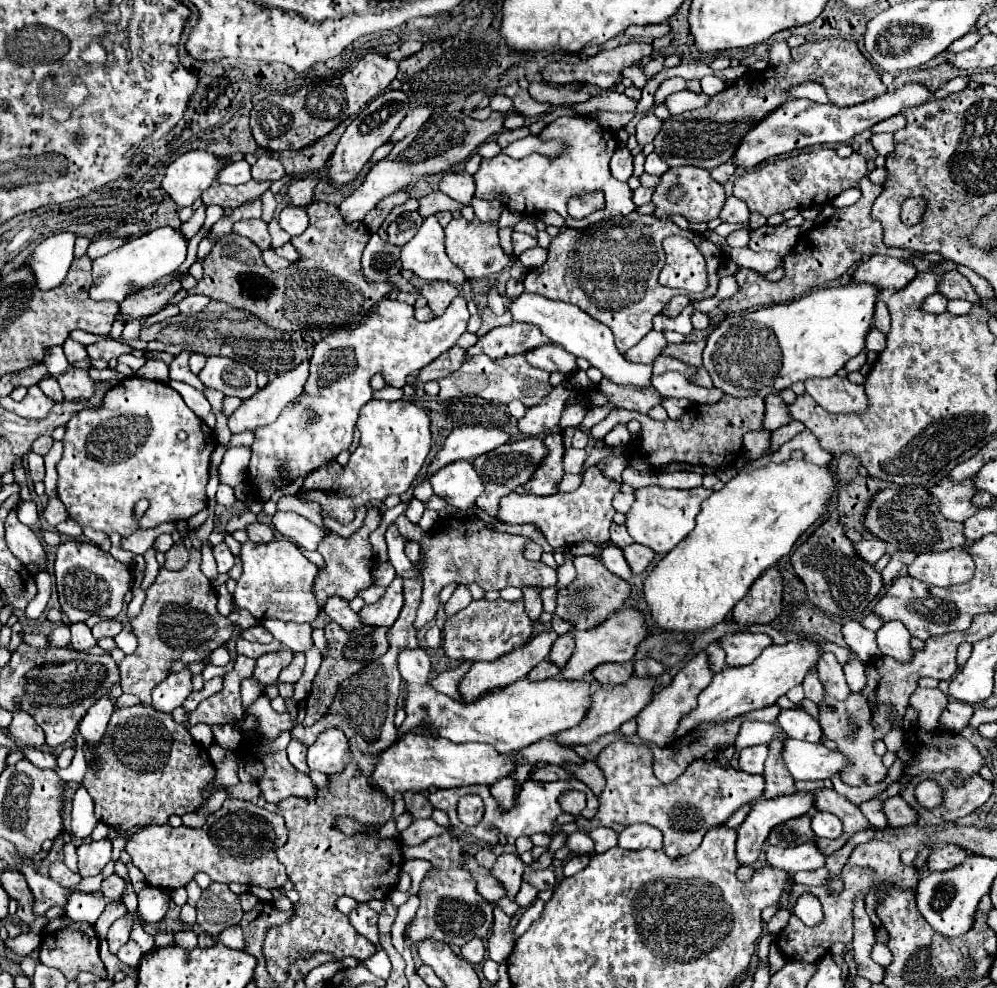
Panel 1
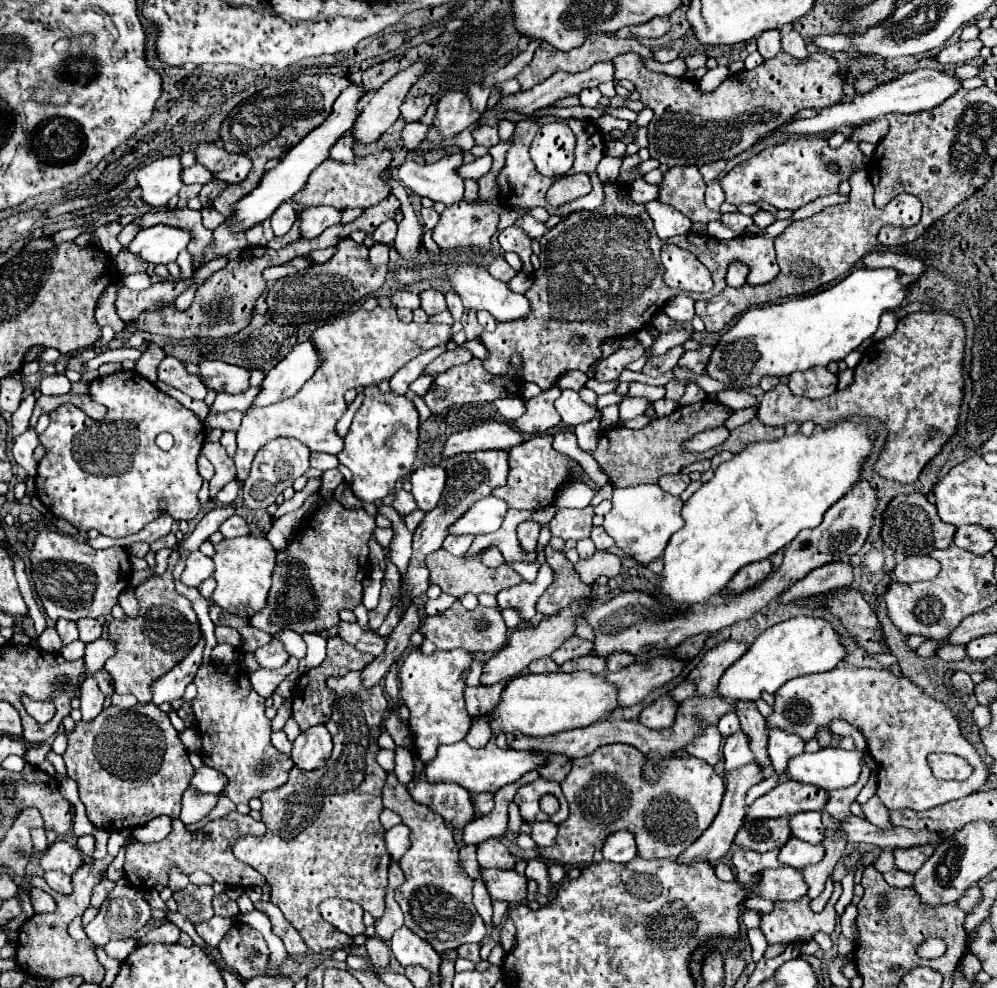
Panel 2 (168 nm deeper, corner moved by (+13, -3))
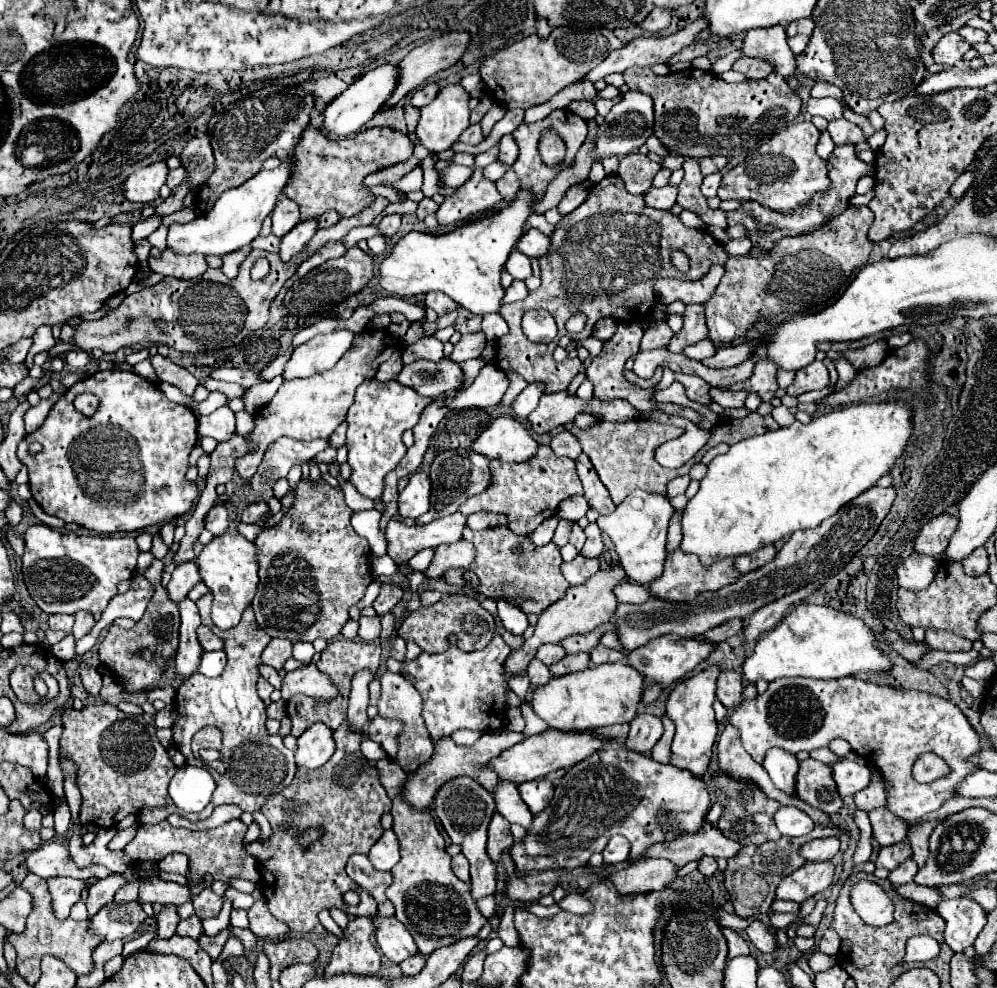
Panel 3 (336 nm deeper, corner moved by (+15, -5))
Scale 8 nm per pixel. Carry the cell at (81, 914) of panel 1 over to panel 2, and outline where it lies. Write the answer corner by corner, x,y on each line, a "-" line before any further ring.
30,889
30,899
32,899
32,907
36,913
52,913
54,911
54,899
40,891
40,889

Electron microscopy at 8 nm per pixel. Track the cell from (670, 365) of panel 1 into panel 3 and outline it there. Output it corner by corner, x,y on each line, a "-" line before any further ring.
704,303
686,305
684,327
672,337
668,349
672,353
680,353
686,345
692,345
692,343
706,339
706,335
708,335
708,329
706,329
706,321
704,321

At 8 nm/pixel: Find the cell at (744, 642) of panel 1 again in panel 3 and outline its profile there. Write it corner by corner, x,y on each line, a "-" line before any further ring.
712,665
708,669
704,669
702,673
698,673
696,677
690,677
686,681
680,681
666,703
666,715
674,721
676,733
674,733
674,741
672,741
672,755
670,755
670,765
680,767
690,771
696,777
702,777
704,771
708,769
710,757
712,757
712,745
716,741
716,733
718,733
718,723
714,719
714,709
712,703
716,699
716,679
722,673
720,667

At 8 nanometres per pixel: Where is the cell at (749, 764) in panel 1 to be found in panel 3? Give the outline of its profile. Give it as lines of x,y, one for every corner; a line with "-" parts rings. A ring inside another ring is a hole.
804,677
776,679
776,683
770,683
762,695
744,699
738,707
734,707
730,721
740,731
744,749
756,763
762,763
766,751
772,747
780,747
796,755
798,751
824,747
838,737
846,739
858,755
874,763
892,783
886,807
904,821
916,821
922,815
940,809
944,801
954,797
954,787
976,769
966,759
980,751
978,733
952,701
920,691
898,691
866,683
856,677
837,680
-
926,751
938,753
948,763
950,773
922,785
912,779
912,765
916,757

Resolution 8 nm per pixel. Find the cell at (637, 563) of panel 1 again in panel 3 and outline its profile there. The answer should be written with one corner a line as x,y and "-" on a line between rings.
578,555
574,561
562,563
560,571
570,585
582,585
588,577
592,577
596,571
600,571
600,561

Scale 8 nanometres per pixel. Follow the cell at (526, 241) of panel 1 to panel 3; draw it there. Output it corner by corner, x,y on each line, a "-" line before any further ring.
530,229
520,237
520,241
516,243
516,249
528,257
542,257
542,255
548,255
550,243
552,239
548,235
540,233
538,229

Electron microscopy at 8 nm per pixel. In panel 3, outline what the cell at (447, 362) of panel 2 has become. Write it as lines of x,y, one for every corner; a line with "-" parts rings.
482,331
462,335
462,339
456,343
456,347
454,347
450,359
456,361
456,363
468,361
468,359
476,359
476,357
482,355
484,345
486,345
486,335
484,335

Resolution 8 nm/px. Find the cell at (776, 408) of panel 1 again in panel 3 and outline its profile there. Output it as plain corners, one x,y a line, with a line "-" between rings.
618,325
616,333
612,335
612,339
604,341
602,345
602,351
592,359
592,363
588,365
586,369
586,377
594,383
594,393
598,399
602,401
608,401
608,399
628,399
638,411
642,413
650,413
650,411
664,411
664,413
674,413
674,415
682,415
682,417
688,417
692,423
698,423
700,421
700,415
692,409
686,409
682,405
676,405
676,403
656,403
654,401
654,393
656,393
656,387
648,387
648,389
642,389
642,387
636,387
632,381
628,381
624,377
624,363
628,361
630,357
630,351
636,351
638,345
642,341
642,329
640,327
630,327
630,325

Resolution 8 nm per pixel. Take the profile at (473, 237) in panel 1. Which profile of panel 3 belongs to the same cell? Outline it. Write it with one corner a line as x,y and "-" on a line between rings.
474,167
472,179
458,187
450,197
444,199
444,203
438,207
438,223
454,229
460,223
472,219
472,215
500,209
502,197
496,189
496,183
488,181
482,175
482,167

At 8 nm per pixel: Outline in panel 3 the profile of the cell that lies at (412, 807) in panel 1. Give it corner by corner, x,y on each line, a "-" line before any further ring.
388,757
376,761
380,783
392,799
394,833
400,841
400,861
392,867
392,885
386,895
396,907
396,919
404,923
416,941
422,955
430,955
438,947
446,947
458,939
478,935
482,925
488,921
476,907
470,895
470,883
460,881
450,867
450,855
446,853
444,837
440,835
430,809
412,811
400,797
406,773
402,767

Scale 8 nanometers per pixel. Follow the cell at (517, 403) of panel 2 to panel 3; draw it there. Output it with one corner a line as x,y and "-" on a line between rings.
530,383
510,405
514,415
518,415
520,419
528,417
532,413
532,409
538,407
542,395
544,395
544,383

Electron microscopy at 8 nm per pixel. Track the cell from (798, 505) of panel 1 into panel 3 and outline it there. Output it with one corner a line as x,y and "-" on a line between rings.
908,401
856,403
842,409
814,415
810,423
794,421
790,427
768,431
744,439
730,447
728,453
708,463
708,473
700,481
700,491
688,501
682,517
684,553
700,555
704,565
722,557
754,553
768,543
776,543
798,529
814,529
826,517
832,517
842,505
868,491
884,477
904,453
912,437
912,405

